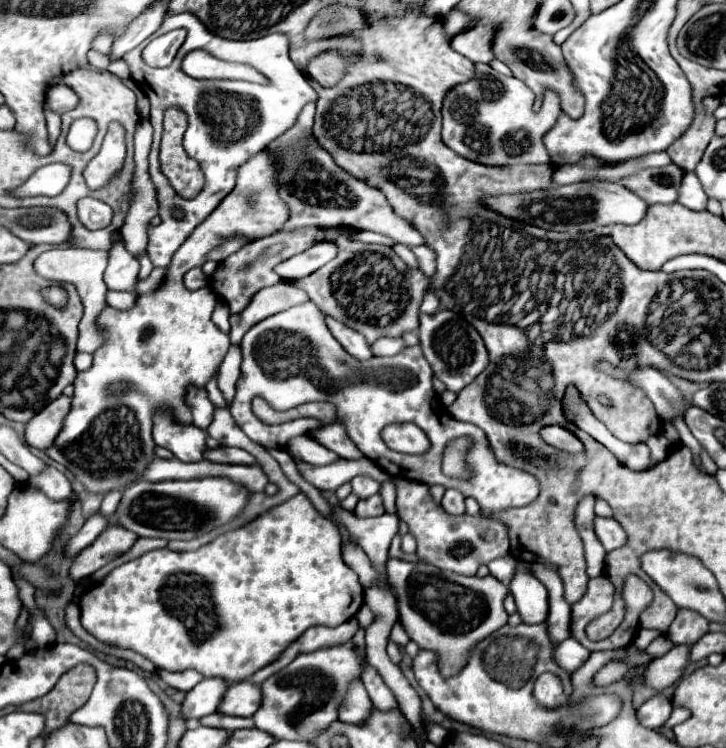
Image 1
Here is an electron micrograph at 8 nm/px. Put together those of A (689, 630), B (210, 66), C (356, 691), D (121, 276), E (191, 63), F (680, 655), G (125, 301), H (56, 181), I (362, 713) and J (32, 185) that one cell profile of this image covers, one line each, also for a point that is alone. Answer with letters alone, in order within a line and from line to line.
A
B E
C I
D
F
G
H J

